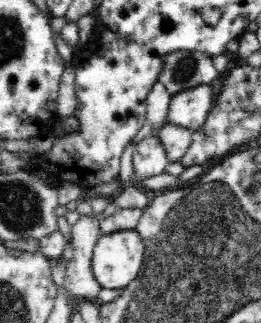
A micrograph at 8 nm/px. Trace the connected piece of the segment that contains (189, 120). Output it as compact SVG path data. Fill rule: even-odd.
M202 84L173 95L165 123L177 123L192 131L205 124L211 108L216 105L217 92L210 84Z

